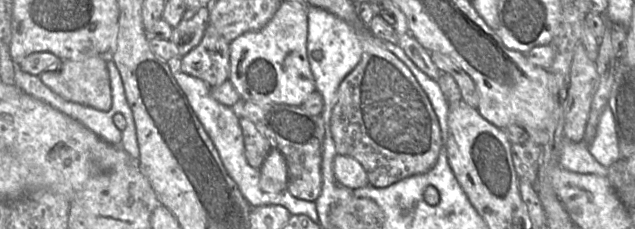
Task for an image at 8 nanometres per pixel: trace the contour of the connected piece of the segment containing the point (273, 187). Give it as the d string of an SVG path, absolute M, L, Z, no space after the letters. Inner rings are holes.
M272 148L259 168L261 190L276 194L287 188L287 163L283 154Z

